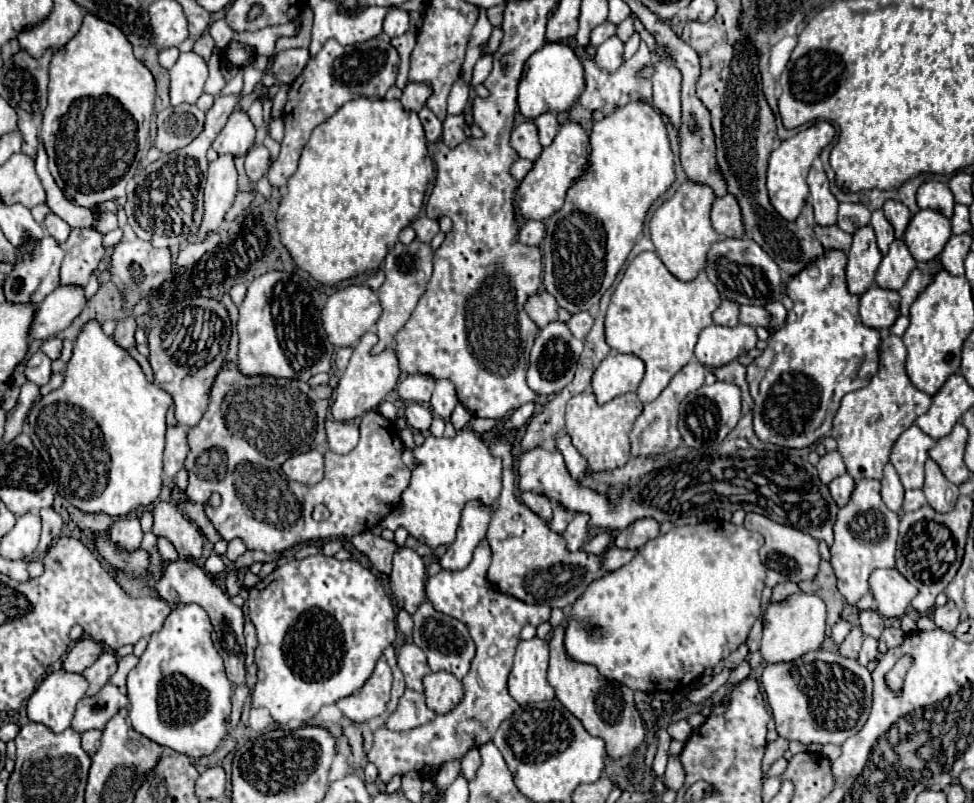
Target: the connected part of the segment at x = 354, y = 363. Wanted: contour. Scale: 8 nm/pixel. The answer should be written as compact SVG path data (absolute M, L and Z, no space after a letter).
M373 331L365 333L359 341L359 345L355 347L349 365L345 369L345 373L339 379L339 385L335 387L335 399L331 405L331 413L335 417L335 421L353 421L355 417L361 417L363 413L379 407L379 403L383 401L383 397L395 389L397 379L399 379L399 365L397 365L397 357L393 349L383 351L381 355L371 355L371 347L377 343L377 335Z

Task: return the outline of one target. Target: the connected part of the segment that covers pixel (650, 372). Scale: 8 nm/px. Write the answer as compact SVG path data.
M651 251L641 253L629 263L611 297L605 331L607 345L613 351L637 355L645 363L645 377L637 389L643 403L657 399L673 375L693 359L697 337L705 327L713 325L711 315L719 307L719 301L721 295L705 273L687 283L679 281Z

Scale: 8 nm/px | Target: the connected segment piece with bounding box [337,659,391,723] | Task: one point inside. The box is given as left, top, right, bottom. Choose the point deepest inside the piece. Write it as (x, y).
(371, 702)

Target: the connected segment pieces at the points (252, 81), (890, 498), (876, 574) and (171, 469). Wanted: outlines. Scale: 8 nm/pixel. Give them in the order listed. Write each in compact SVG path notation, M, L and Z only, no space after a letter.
M245 67L245 75L243 75L243 79L245 79L243 95L245 95L245 93L251 93L251 91L255 89L255 85L261 81L261 77L263 77L263 73L261 73L259 69L255 69L255 67Z
M891 463L885 465L885 477L881 481L881 497L883 497L883 503L895 511L895 513L901 513L901 505L903 505L903 485L899 481L899 475L895 471L895 467Z
M877 569L869 577L877 611L885 619L903 619L911 599L919 593L897 569Z
M183 425L167 427L167 445L165 445L165 459L163 459L163 475L167 481L175 479L175 475L185 467L187 453L189 453L187 429Z

